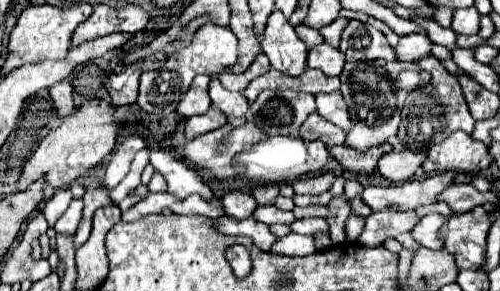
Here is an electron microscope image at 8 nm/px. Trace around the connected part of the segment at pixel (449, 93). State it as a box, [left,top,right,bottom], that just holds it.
[398,55,474,151]

